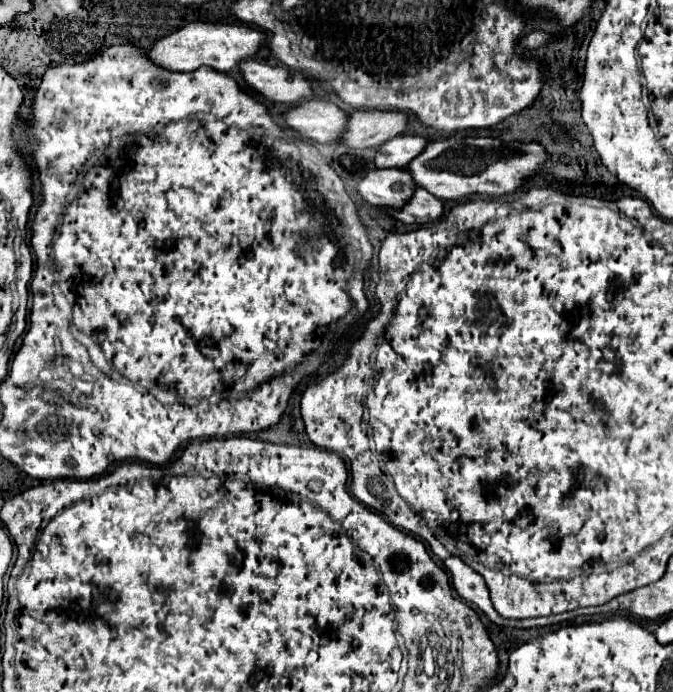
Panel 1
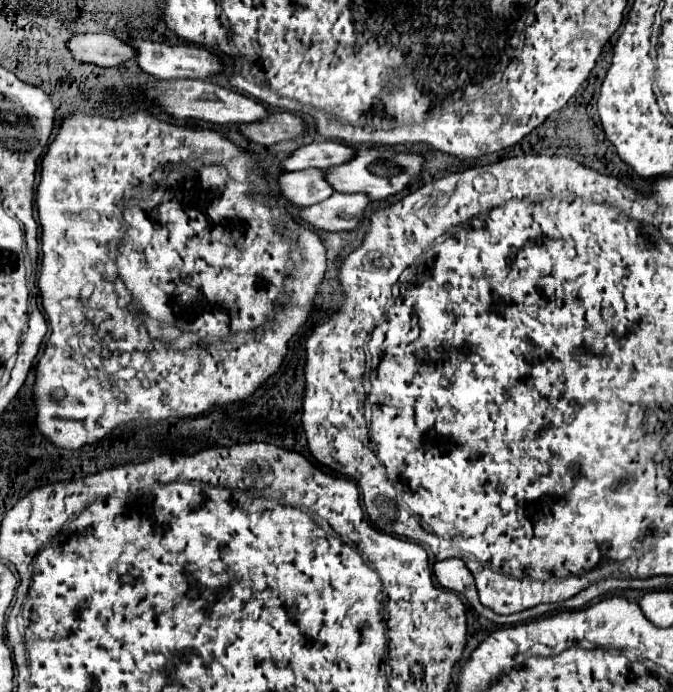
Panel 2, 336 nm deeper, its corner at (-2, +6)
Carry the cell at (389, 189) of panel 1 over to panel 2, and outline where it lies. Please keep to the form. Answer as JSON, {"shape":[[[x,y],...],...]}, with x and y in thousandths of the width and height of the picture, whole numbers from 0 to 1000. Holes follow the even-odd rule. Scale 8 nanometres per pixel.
{"shape":[[[450,244],[415,253],[415,282],[441,299],[456,299],[486,288],[495,279],[474,244]]]}

